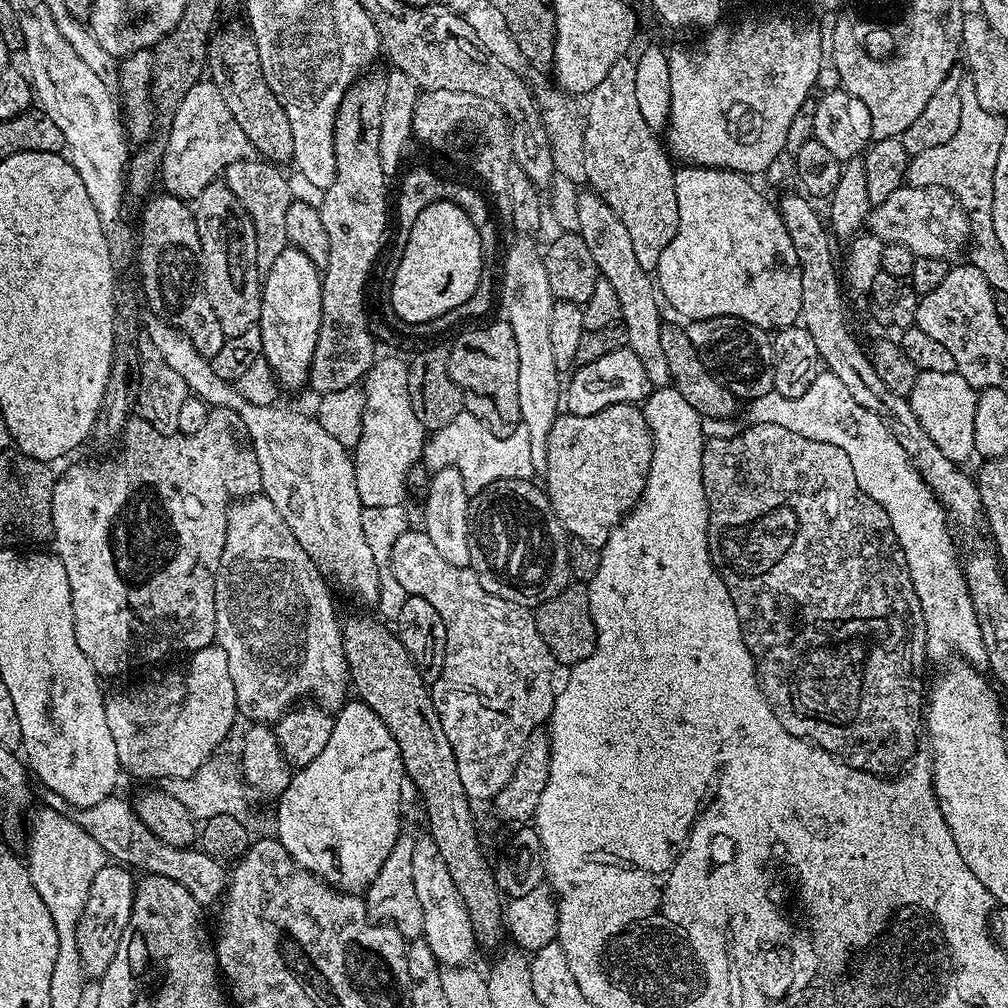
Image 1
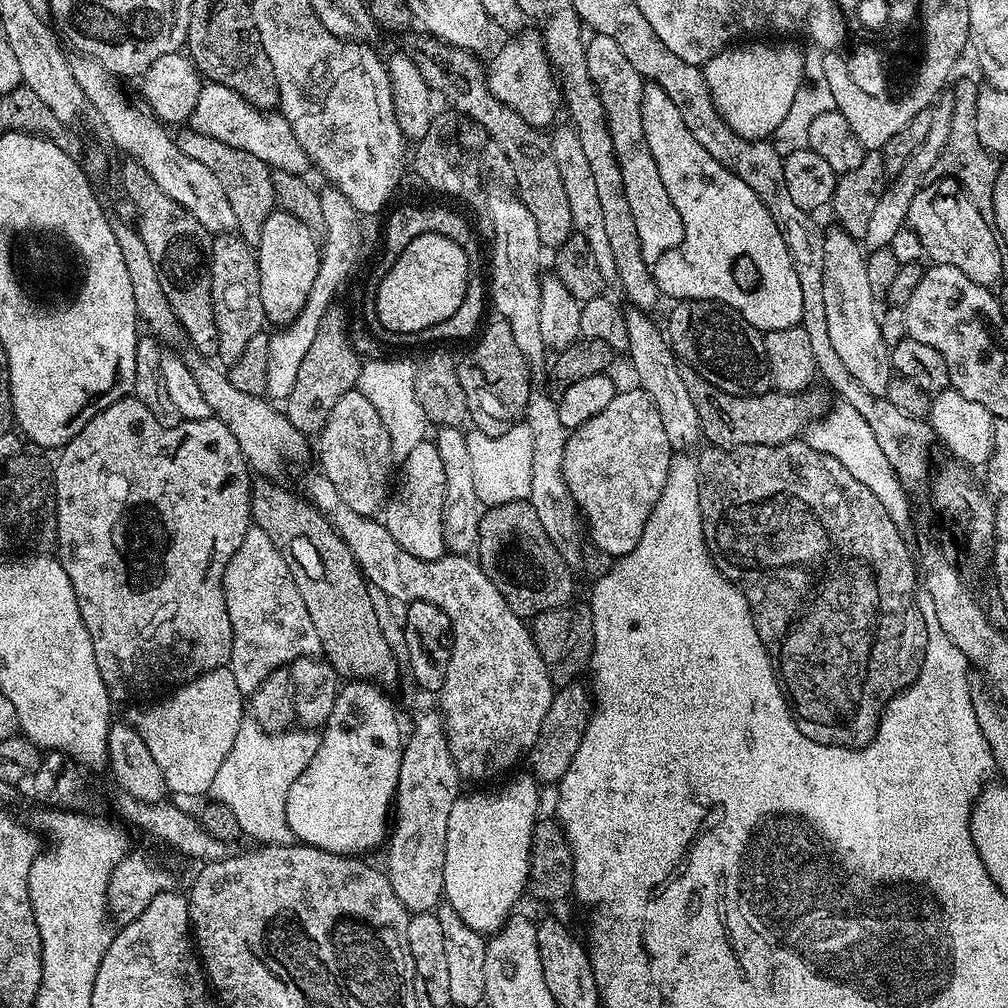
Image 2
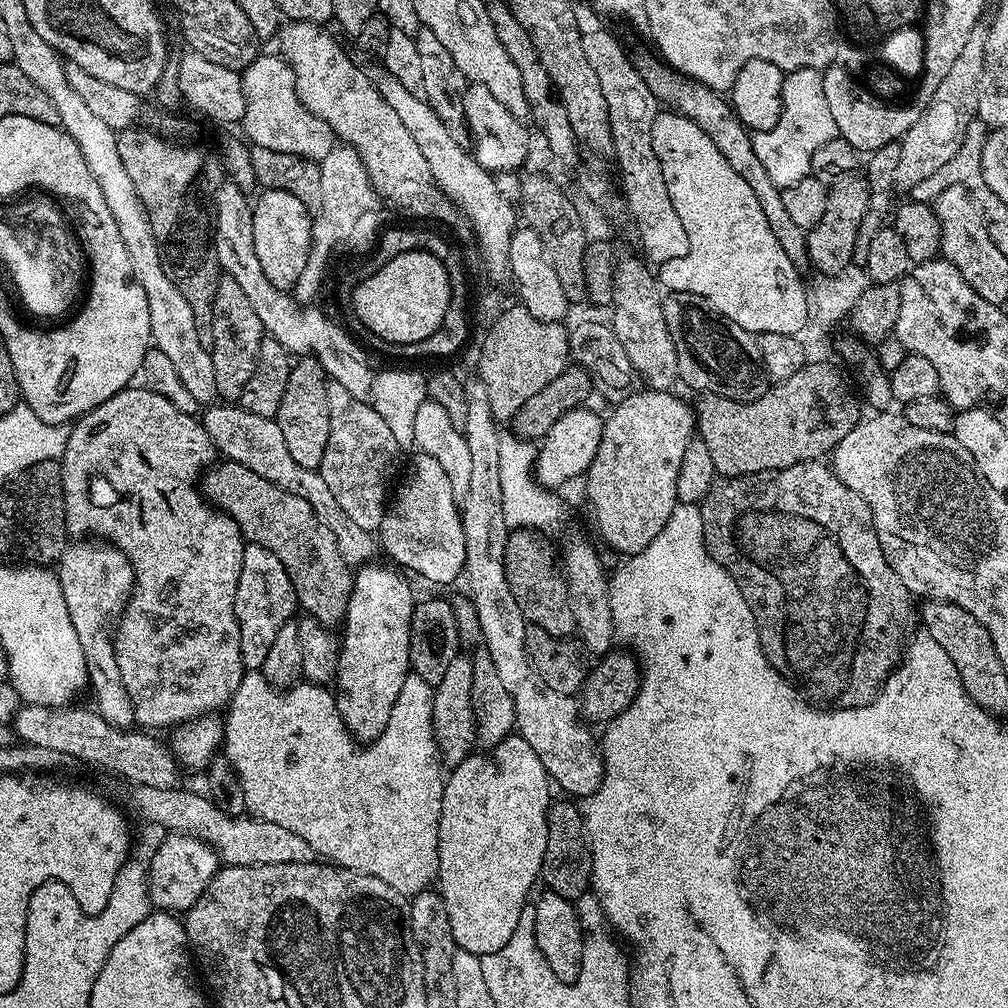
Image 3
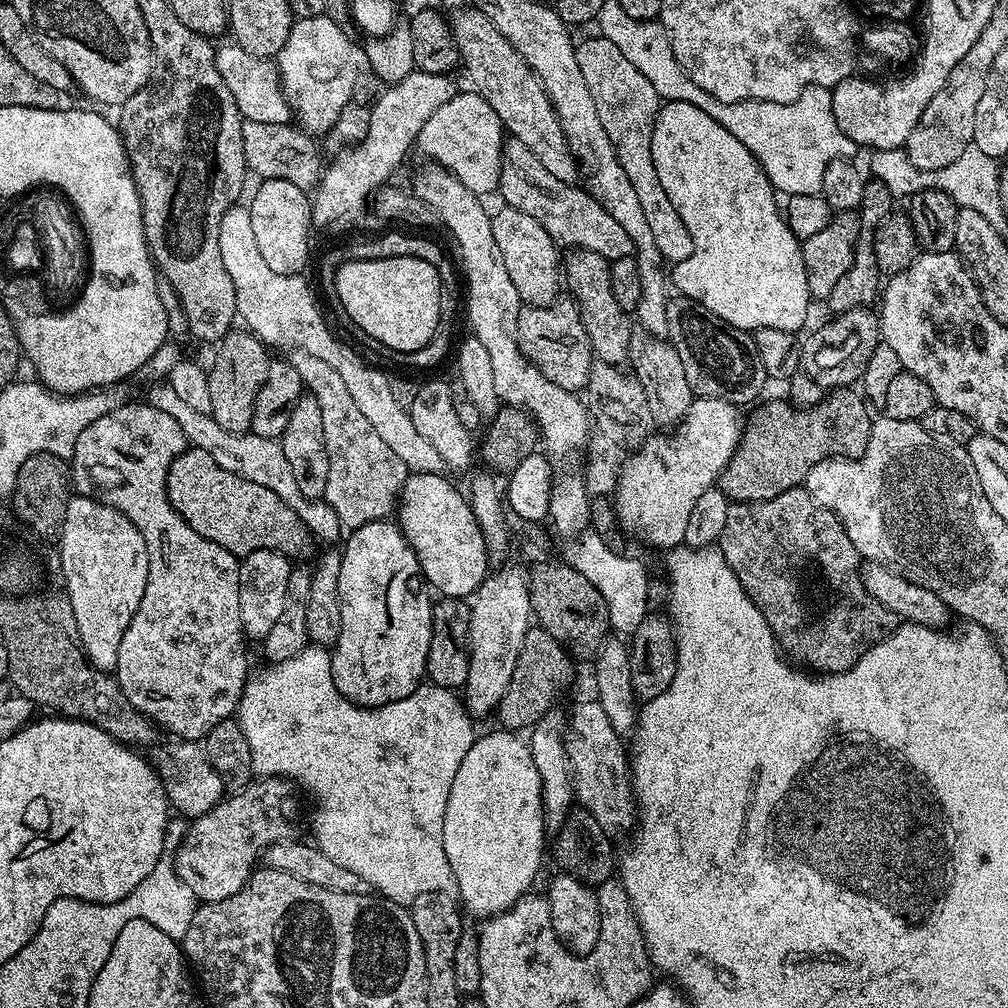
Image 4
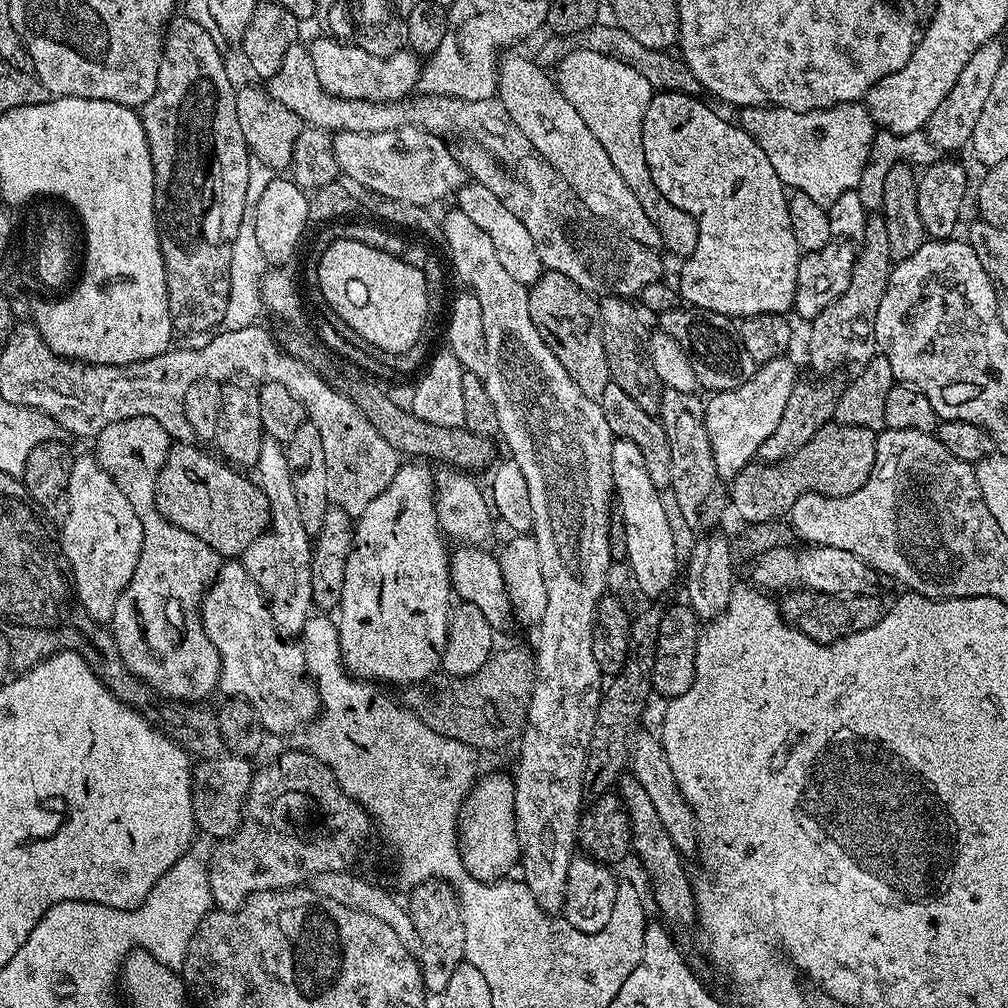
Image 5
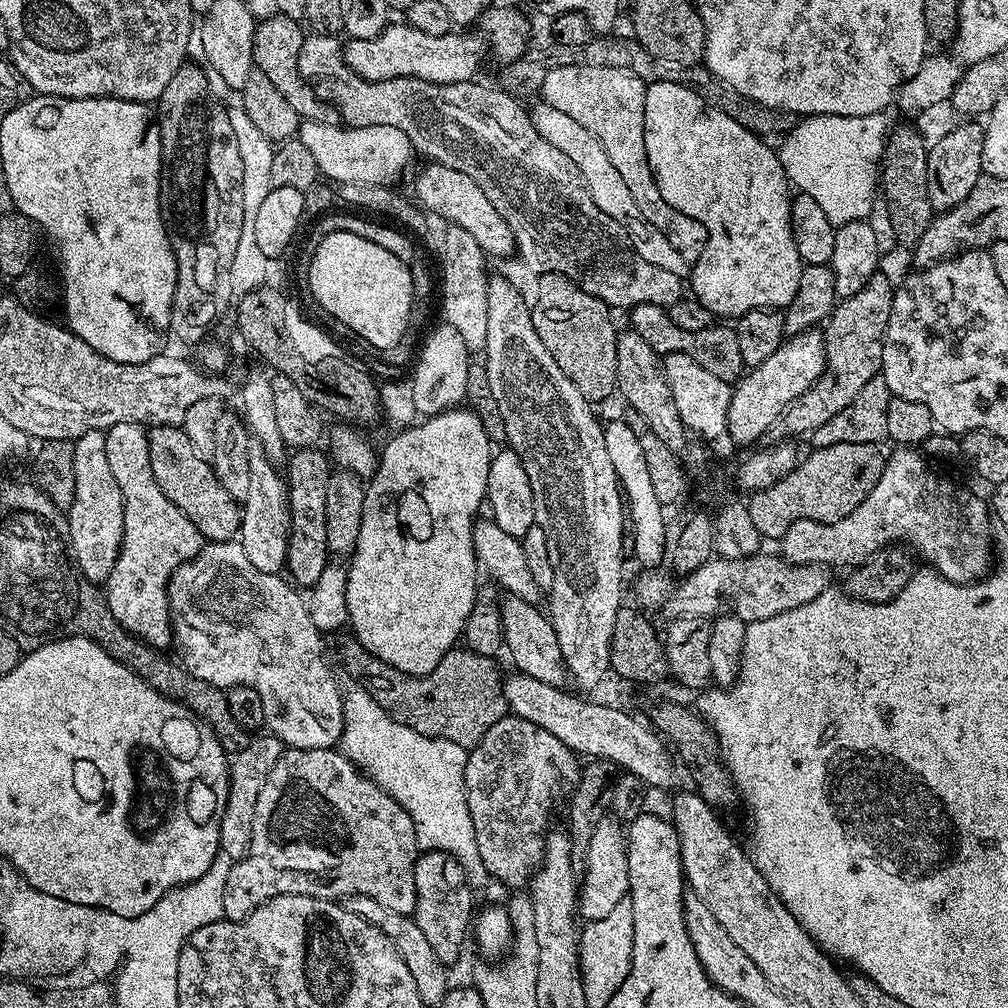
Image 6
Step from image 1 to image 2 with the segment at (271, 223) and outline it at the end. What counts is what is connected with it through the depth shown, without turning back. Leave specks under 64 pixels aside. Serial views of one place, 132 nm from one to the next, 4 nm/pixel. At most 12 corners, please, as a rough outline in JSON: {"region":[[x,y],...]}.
{"region":[[175,133],[222,182],[238,235],[259,241],[277,207],[273,169],[218,138]]}

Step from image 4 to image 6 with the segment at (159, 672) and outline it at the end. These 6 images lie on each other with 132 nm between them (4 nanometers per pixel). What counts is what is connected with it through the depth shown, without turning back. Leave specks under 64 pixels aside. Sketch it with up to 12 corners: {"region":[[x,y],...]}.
{"region":[[145,425],[104,432],[124,537],[110,614],[150,647],[174,640],[168,583],[206,541],[162,494]]}

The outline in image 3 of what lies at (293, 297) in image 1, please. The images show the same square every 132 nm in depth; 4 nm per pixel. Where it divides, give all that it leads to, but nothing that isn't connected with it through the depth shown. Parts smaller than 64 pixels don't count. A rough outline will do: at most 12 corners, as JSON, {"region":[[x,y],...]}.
{"region":[[286,190],[252,204],[262,274],[295,289],[312,245],[312,216]]}

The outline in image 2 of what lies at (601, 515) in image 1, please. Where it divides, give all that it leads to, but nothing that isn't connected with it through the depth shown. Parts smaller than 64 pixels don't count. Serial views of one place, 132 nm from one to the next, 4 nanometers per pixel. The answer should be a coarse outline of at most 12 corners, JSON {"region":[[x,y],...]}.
{"region":[[636,386],[569,431],[591,543],[638,546],[673,455]]}

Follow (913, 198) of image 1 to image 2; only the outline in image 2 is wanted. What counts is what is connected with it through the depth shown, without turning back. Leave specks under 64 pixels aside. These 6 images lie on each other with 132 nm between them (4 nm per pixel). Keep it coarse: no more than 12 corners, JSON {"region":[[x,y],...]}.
{"region":[[936,178],[906,224],[932,264],[1001,283],[1005,249],[959,180]]}

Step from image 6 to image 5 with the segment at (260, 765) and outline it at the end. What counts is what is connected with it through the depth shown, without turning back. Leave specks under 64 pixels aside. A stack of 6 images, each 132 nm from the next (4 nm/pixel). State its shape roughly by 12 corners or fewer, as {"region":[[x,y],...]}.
{"region":[[225,754],[194,768],[197,829],[236,835],[253,761]]}

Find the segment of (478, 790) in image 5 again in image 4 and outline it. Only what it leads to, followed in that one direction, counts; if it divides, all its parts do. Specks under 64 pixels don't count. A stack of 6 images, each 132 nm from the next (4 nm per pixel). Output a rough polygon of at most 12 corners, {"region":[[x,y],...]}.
{"region":[[477,735],[442,846],[467,915],[529,895],[544,860],[531,747]]}

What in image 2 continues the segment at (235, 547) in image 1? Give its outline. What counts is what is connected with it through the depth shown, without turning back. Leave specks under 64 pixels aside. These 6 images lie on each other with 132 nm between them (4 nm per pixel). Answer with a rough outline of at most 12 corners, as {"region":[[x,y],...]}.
{"region":[[266,530],[224,575],[230,667],[251,694],[321,655],[306,602]]}

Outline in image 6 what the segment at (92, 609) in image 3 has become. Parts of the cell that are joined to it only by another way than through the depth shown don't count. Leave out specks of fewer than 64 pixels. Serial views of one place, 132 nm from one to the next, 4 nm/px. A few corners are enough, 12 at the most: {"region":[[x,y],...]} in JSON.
{"region":[[101,430],[76,437],[70,555],[103,585],[124,537]]}

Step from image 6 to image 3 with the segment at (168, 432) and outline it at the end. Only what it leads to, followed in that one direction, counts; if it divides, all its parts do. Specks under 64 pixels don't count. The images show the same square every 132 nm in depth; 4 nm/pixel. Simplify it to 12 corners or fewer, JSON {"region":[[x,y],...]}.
{"region":[[224,458],[202,495],[282,562],[297,605],[335,629],[353,569],[298,494]]}

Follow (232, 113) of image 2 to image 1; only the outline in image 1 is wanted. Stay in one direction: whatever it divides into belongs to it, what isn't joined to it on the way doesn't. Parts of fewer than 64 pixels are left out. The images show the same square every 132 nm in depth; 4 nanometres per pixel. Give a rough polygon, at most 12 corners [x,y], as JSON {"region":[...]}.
{"region":[[218,86],[190,87],[166,131],[163,191],[185,202],[258,156]]}

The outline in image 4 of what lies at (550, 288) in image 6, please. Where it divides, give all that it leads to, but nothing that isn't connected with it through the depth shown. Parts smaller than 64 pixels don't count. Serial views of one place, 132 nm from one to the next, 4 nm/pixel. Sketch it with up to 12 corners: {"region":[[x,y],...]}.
{"region":[[571,298],[521,307],[520,349],[562,390],[587,386],[594,353]]}

